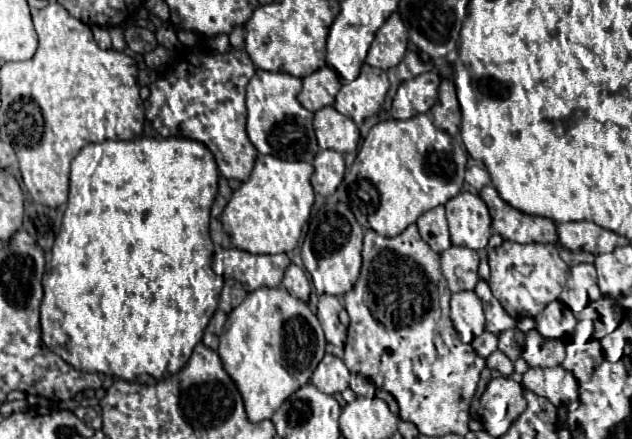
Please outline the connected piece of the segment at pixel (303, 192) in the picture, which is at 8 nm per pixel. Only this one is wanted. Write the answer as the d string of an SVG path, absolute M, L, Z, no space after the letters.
M259 155L251 177L233 191L221 215L223 229L231 243L249 253L289 253L295 249L315 199L309 183L311 175L313 165L305 161L289 163L273 155Z

